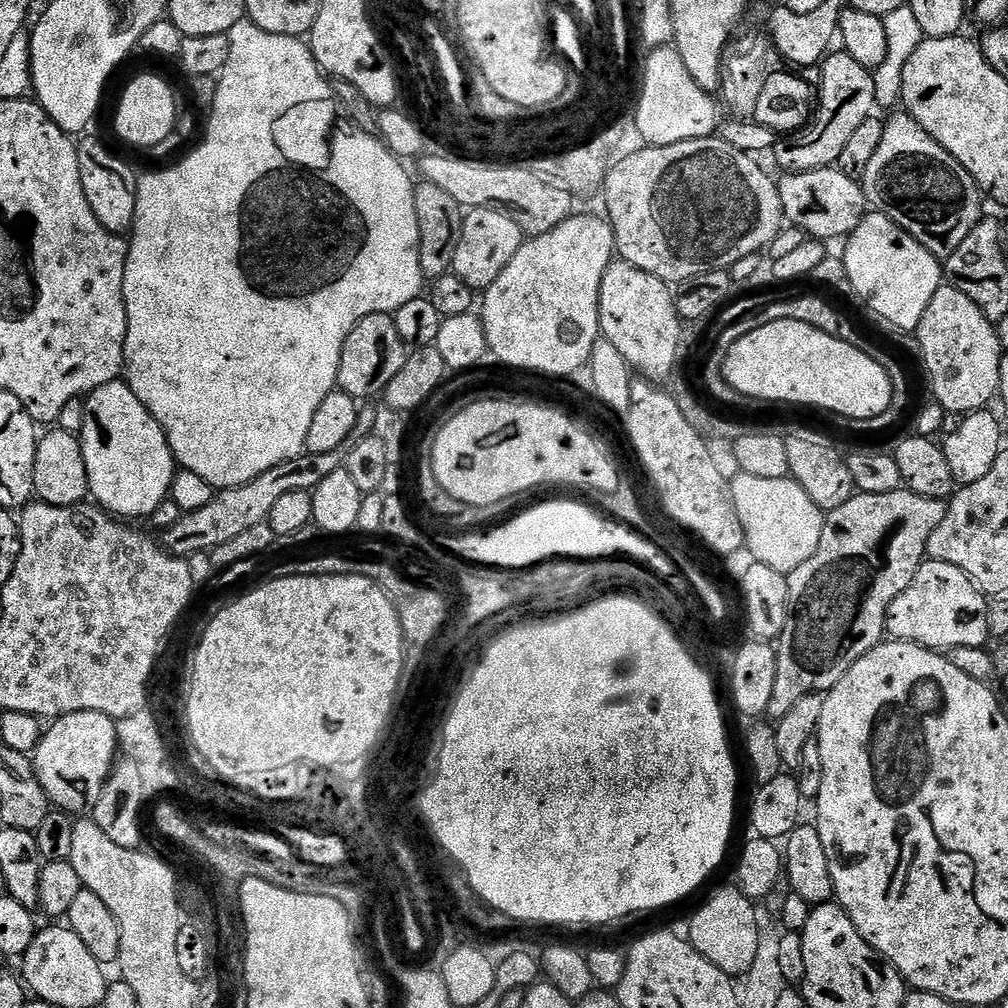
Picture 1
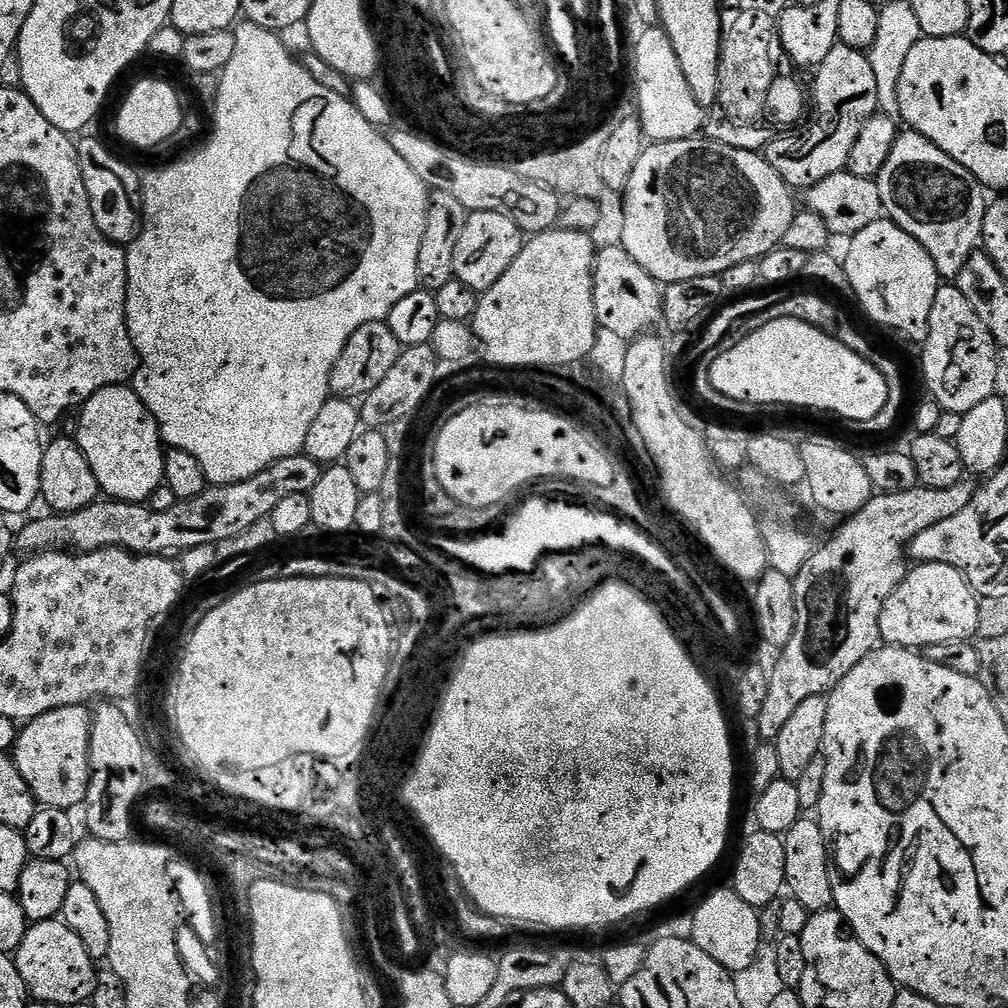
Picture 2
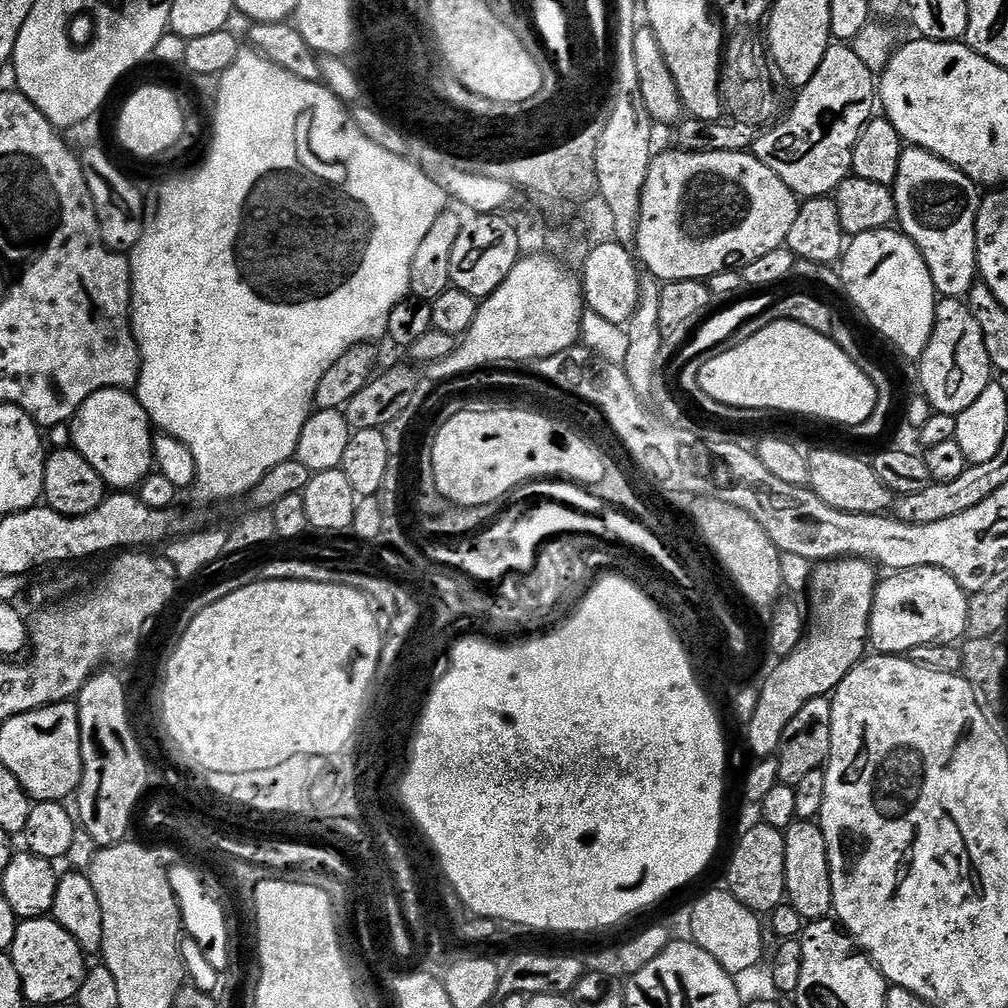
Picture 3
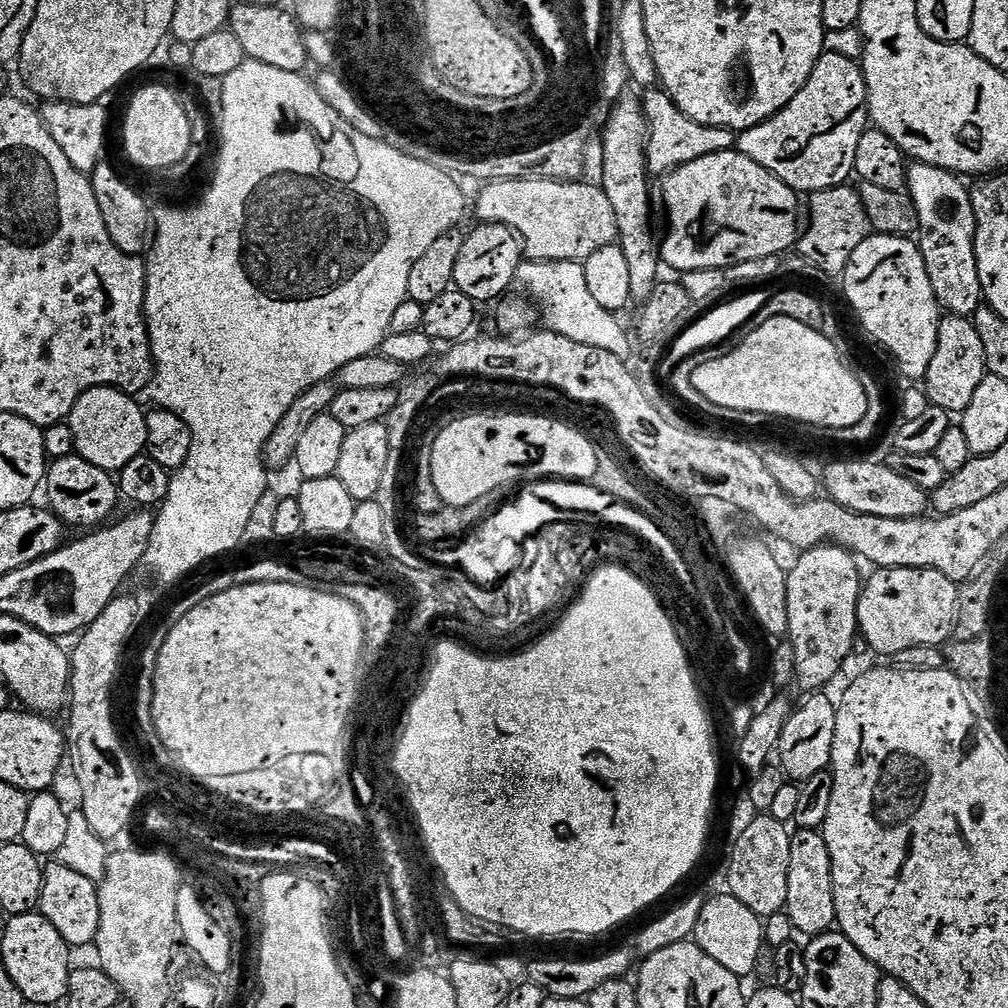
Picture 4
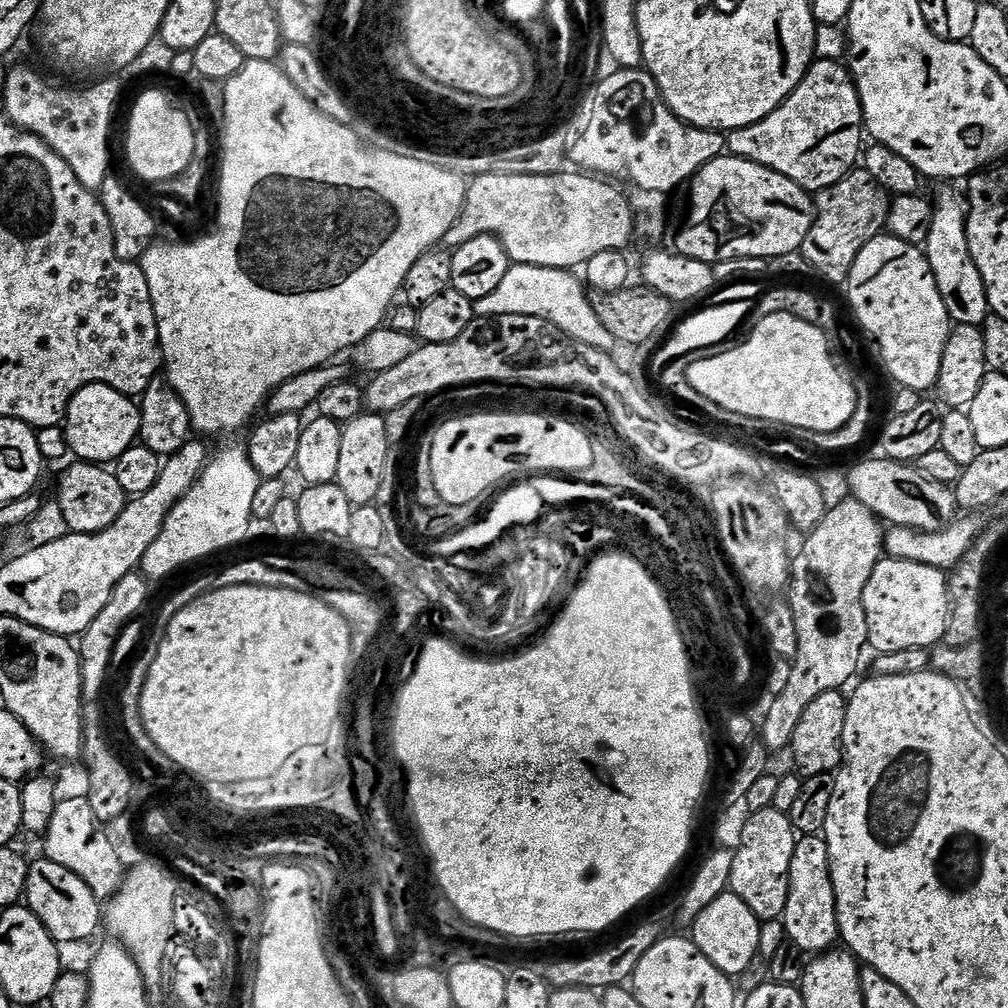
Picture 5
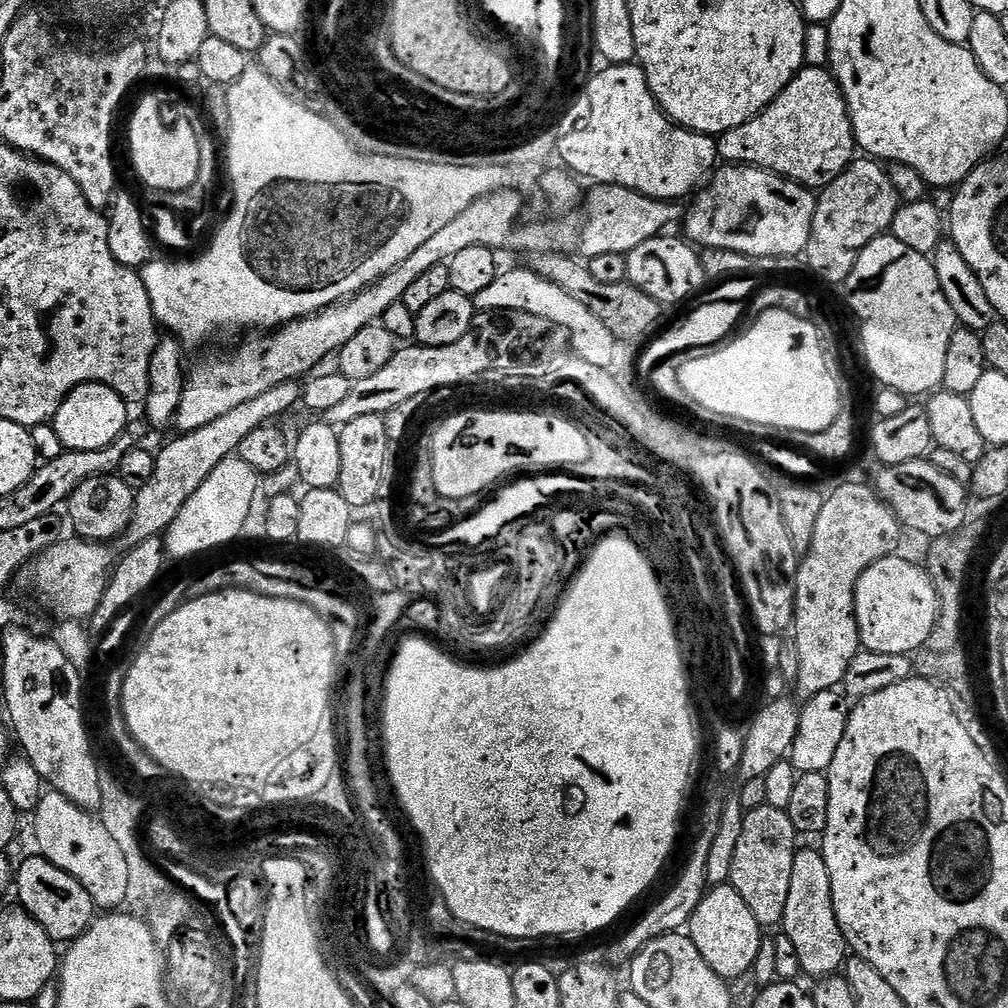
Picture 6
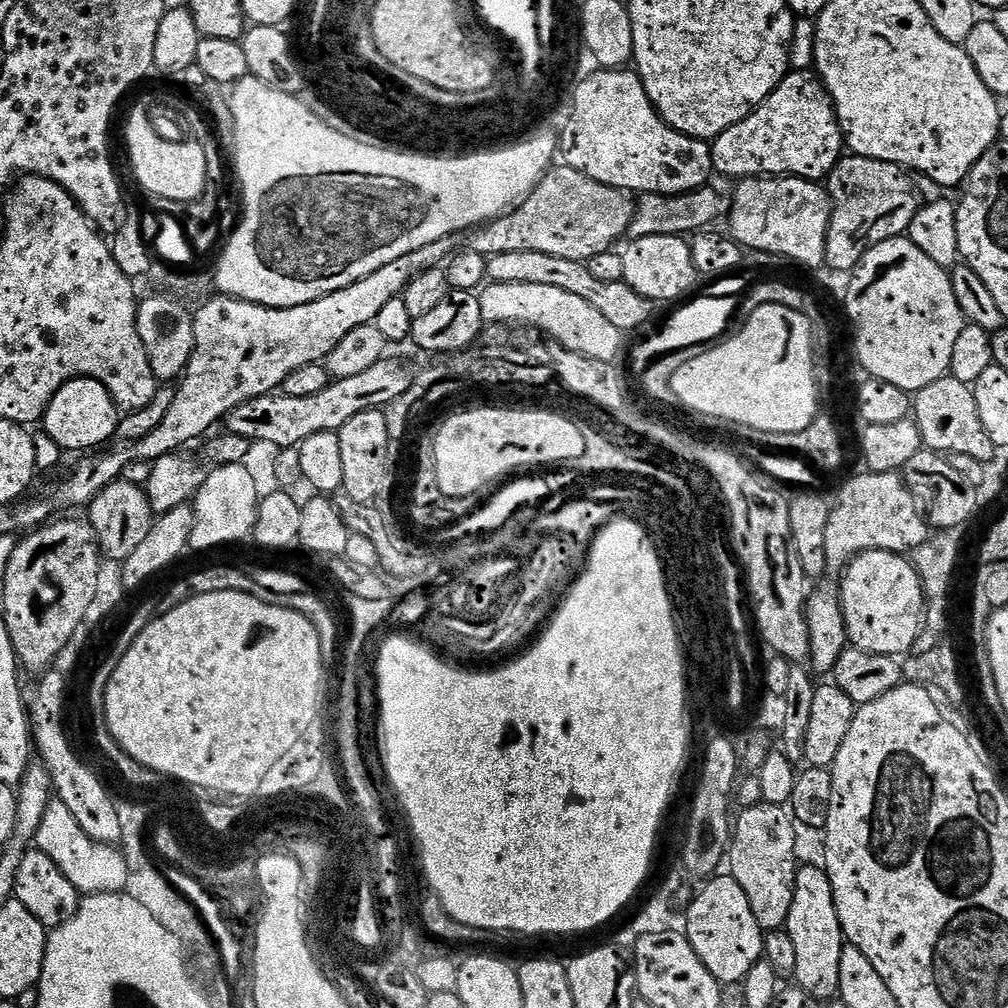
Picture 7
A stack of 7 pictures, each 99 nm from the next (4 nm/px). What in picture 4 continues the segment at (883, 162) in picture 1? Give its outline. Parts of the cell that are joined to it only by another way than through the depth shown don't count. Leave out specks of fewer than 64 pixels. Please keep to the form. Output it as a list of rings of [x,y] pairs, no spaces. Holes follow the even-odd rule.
[[[916,162],[909,167],[906,191],[914,202],[914,210],[918,210],[918,243],[936,300],[947,315],[972,318],[982,307],[984,291],[976,265],[976,219],[972,194],[969,185],[963,182],[957,173]]]

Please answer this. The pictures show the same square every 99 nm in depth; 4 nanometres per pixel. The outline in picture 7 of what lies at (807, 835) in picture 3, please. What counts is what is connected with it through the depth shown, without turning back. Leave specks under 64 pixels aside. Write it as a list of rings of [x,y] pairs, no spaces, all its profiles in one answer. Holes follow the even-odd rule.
[[[808,864],[797,867],[794,882],[794,902],[790,902],[790,914],[786,930],[794,941],[796,957],[794,984],[806,994],[821,1002],[828,1002],[839,993],[842,950],[845,946],[842,922],[838,922],[838,910],[834,906],[834,890],[823,867]]]

